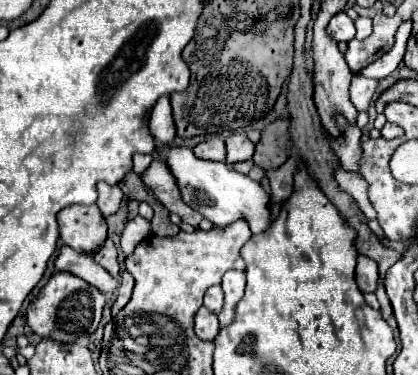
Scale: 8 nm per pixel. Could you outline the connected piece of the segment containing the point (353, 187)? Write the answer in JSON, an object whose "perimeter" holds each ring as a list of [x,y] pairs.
{"perimeter":[[[340,167],[338,175],[336,175],[336,181],[340,183],[340,187],[344,187],[344,189],[352,195],[359,206],[364,207],[364,200],[369,200],[368,183],[366,183],[366,179],[364,179],[360,173],[356,173],[356,175],[354,175],[354,173],[346,173],[346,171]]]}

